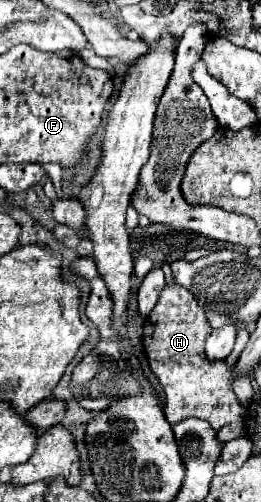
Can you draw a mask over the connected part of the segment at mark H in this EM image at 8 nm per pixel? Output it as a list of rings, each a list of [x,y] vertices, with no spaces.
[[[167,284],[157,300],[157,306],[145,320],[143,344],[153,374],[159,378],[165,390],[163,412],[171,424],[185,418],[203,418],[215,430],[229,422],[239,422],[245,416],[245,408],[233,396],[229,380],[233,380],[233,368],[225,360],[205,360],[205,340],[211,334],[209,320],[193,294],[179,284]]]

